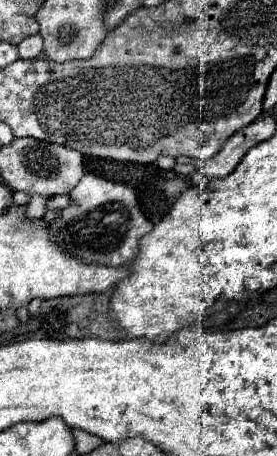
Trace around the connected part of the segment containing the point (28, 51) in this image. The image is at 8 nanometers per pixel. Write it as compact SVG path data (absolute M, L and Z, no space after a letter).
M33 35L33 37L27 37L25 41L19 43L19 59L35 59L39 57L41 49L43 49L43 39L39 35Z

